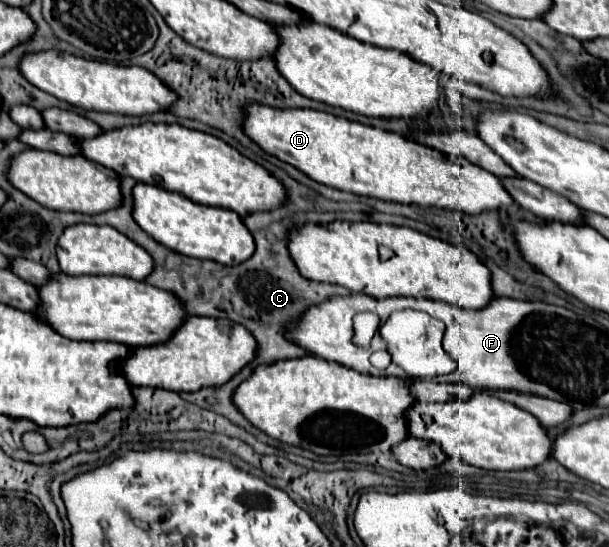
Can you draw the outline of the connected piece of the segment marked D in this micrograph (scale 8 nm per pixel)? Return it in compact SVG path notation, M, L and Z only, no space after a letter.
M248 105L246 125L242 129L246 129L246 137L264 153L340 191L382 201L460 209L464 213L498 211L514 203L496 175L472 165L464 157L448 157L398 133L374 129L324 111Z

